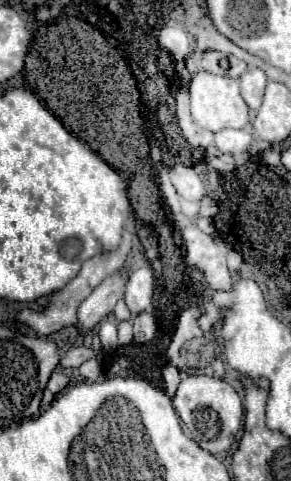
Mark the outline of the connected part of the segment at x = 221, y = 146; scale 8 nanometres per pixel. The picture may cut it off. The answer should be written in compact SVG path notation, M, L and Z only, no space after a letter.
M226 128L226 130L220 130L218 134L214 134L214 140L216 140L216 148L220 152L224 152L224 154L242 154L250 146L252 136L246 130Z

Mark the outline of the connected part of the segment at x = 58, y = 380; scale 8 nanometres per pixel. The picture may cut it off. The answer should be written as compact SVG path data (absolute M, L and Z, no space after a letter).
M56 370L56 372L50 376L48 386L46 386L46 390L44 390L44 398L42 398L44 406L48 406L48 404L54 400L54 396L60 394L68 384L70 384L70 378L68 378L66 374L62 374L62 372Z

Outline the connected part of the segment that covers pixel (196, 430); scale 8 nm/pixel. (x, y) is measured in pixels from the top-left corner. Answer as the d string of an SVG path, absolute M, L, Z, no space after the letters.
M182 376L182 382L174 394L174 408L198 446L214 456L230 450L244 418L242 398L238 392L228 382L210 376Z

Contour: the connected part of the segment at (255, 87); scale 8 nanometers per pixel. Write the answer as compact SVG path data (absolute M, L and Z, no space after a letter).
M254 68L254 70L248 70L246 74L242 74L242 78L240 78L242 98L246 100L246 104L252 112L256 112L260 108L266 84L268 84L268 78L260 68Z

